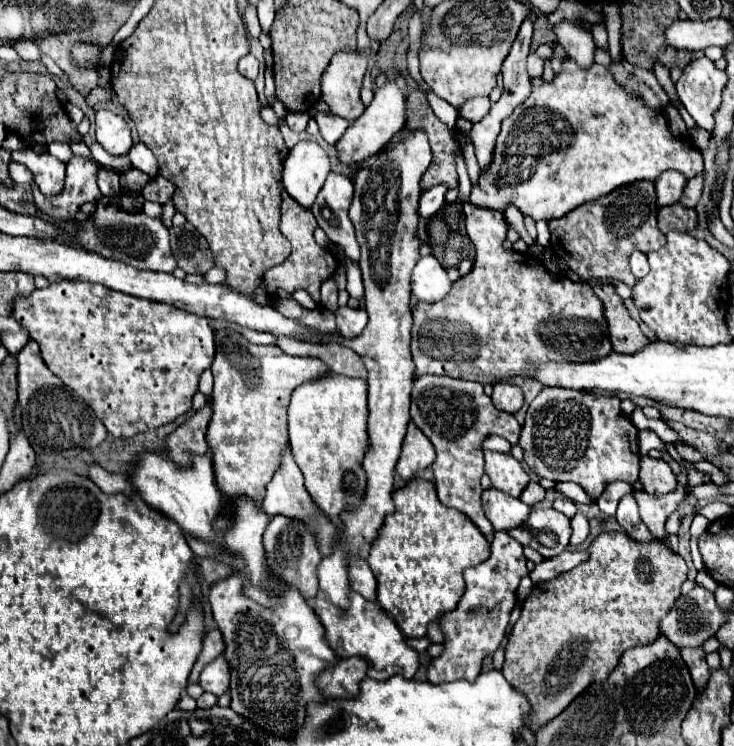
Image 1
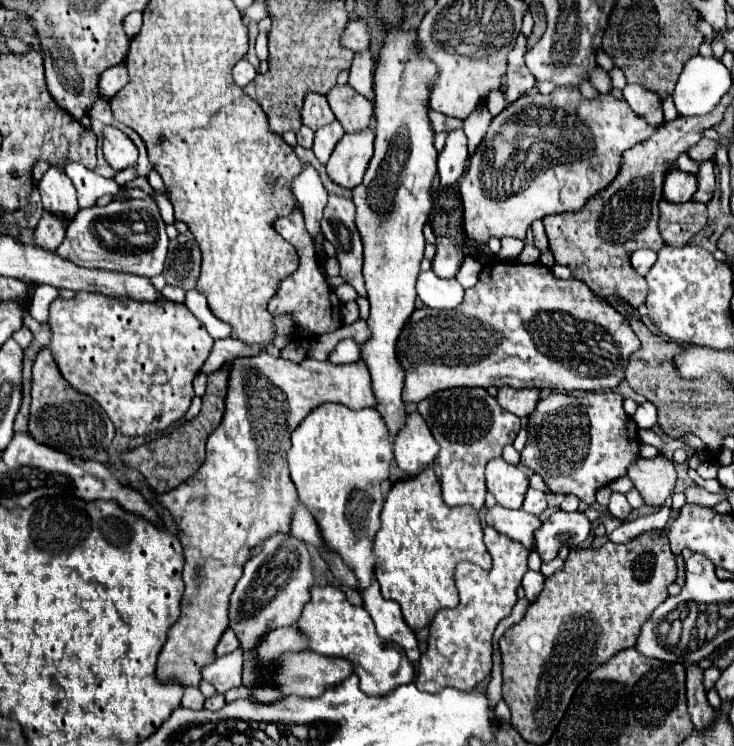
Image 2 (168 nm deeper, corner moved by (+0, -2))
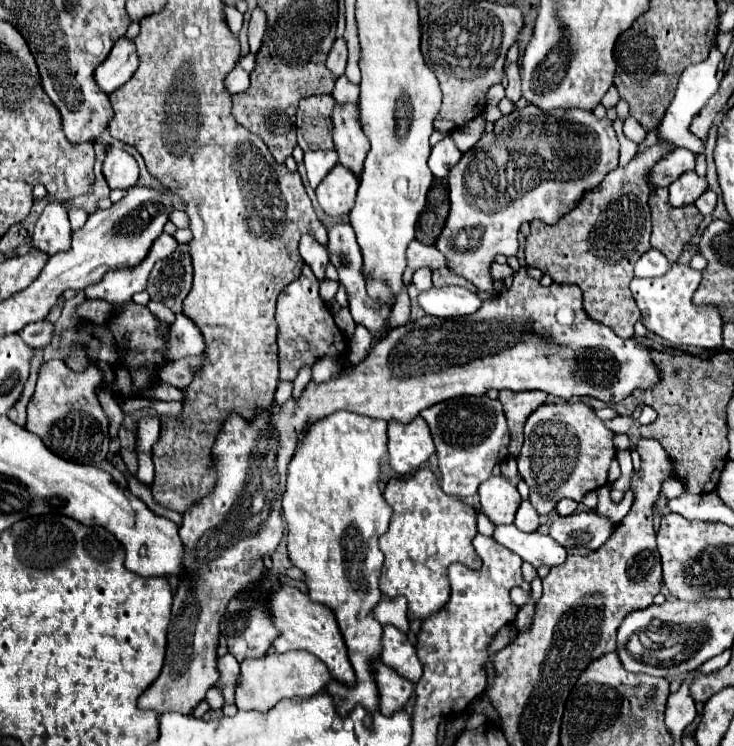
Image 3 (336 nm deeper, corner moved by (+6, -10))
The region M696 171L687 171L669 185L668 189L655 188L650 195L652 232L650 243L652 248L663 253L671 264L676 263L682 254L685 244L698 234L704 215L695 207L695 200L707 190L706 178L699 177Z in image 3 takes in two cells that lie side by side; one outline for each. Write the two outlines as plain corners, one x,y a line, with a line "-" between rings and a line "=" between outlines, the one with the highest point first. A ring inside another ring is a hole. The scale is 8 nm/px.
687,171
669,185
667,190
670,206
681,208
694,204
695,200
707,190
706,178
699,177
695,172
=
655,188
650,195
652,248
663,253
671,264
676,263
685,244
698,234
704,215
695,204
675,208
670,206
668,190

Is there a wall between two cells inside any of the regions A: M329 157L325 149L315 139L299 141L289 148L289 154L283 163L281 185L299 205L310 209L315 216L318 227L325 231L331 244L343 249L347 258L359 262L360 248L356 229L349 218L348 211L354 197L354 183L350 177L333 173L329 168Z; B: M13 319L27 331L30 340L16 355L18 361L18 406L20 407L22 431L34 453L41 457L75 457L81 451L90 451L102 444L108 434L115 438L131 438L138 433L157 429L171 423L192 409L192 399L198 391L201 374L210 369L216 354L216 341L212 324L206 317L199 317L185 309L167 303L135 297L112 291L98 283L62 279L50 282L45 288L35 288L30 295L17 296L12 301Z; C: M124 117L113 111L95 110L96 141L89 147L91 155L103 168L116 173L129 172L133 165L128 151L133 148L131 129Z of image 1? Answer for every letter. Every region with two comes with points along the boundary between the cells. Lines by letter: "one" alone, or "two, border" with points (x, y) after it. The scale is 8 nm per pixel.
A: two, border (330, 170), (320, 189), (310, 208)
B: two, border (30, 340), (33, 340), (38, 345), (40, 357), (44, 364), (90, 408), (108, 433)
C: two, border (96, 141), (113, 155), (127, 154)

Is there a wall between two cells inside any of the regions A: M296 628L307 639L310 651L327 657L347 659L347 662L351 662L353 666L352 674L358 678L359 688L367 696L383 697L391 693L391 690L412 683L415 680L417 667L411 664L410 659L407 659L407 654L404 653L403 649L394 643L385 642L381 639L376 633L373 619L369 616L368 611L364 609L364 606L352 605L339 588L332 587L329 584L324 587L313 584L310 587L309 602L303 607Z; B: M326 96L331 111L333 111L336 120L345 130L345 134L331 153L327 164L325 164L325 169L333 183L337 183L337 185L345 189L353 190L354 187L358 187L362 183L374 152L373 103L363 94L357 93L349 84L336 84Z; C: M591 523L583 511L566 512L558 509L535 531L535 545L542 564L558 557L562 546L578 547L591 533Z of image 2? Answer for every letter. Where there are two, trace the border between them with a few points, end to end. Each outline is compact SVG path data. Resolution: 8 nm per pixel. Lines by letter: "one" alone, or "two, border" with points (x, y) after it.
A: one
B: two, border (372, 126), (357, 133), (345, 134)
C: one

